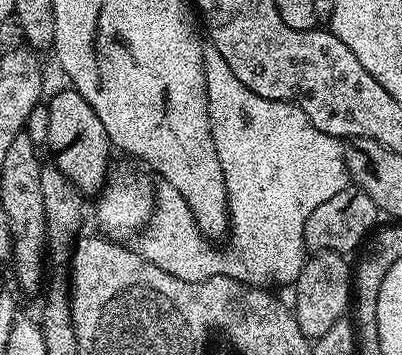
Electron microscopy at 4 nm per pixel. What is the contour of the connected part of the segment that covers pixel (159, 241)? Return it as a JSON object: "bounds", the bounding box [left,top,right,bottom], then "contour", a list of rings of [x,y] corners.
{"bounds":[138,42,349,286],"contour":[[[211,42],[204,45],[204,73],[214,150],[218,150],[218,162],[222,162],[222,174],[226,178],[232,252],[215,252],[212,249],[215,248],[213,241],[198,230],[194,214],[182,194],[165,183],[155,189],[152,215],[139,233],[138,251],[154,266],[166,270],[166,274],[174,274],[174,278],[182,278],[188,284],[211,276],[229,276],[244,284],[257,286],[272,286],[275,280],[291,285],[300,277],[306,259],[304,231],[310,214],[314,214],[322,202],[349,187],[344,144],[341,137],[322,134],[322,130],[318,130],[318,126],[314,126],[314,122],[310,122],[310,118],[306,118],[298,106],[262,98],[254,94],[254,90],[242,86],[234,70],[226,66],[226,58],[218,54]]]}

